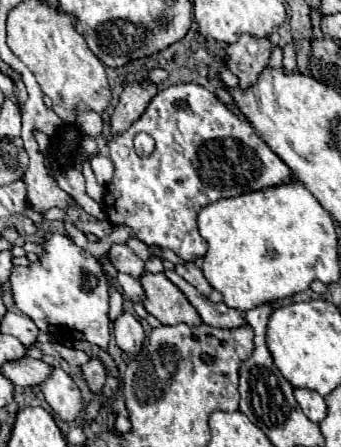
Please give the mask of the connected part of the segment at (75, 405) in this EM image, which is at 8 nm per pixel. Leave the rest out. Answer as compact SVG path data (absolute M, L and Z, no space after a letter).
M53 367L51 375L41 383L41 391L45 401L63 421L73 421L79 417L83 409L81 391L63 369Z

